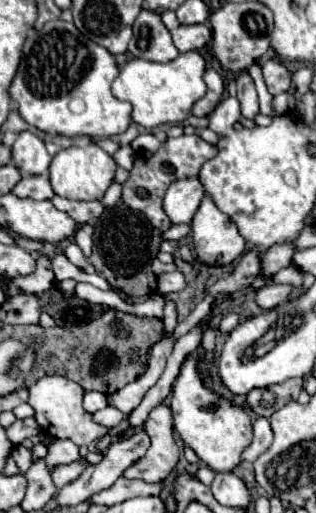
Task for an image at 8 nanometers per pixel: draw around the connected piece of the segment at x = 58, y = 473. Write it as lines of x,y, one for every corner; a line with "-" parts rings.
79,457
77,461
73,461
71,465
55,465
55,469
51,469
51,473
53,473
53,483
61,489
61,487
65,487
65,485
69,485
71,481
75,481
81,473
83,473
83,469
87,469
87,465
89,465
89,461
85,459
85,457

